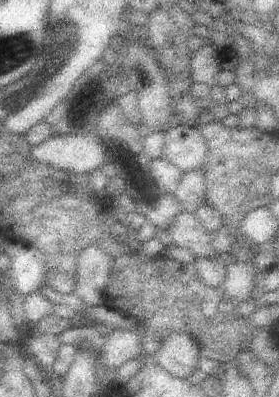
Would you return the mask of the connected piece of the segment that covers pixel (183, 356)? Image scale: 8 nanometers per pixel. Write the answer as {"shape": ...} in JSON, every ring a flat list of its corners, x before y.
{"shape":[[173,331,161,340,159,349,153,353,153,361,173,377,185,379,197,370,201,350,198,343,183,331]]}

